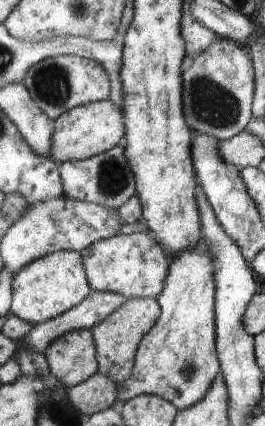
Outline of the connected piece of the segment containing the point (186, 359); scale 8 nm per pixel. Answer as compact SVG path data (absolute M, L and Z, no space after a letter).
M202 230L202 241L195 249L183 250L172 258L166 288L157 298L163 313L156 326L143 338L135 358L135 368L121 385L118 385L116 407L142 395L158 395L168 399L179 410L190 409L207 396L209 386L220 372L215 350L215 259L209 253L209 240Z

